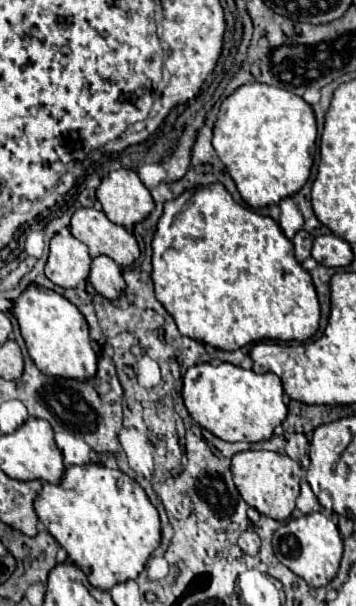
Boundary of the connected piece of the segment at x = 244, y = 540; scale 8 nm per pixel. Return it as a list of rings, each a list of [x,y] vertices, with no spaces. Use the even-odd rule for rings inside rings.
[[[245,530],[245,532],[241,532],[241,536],[239,536],[239,548],[245,552],[245,554],[257,554],[259,552],[259,546],[261,546],[261,540],[257,538],[257,534],[253,532],[253,530]]]

